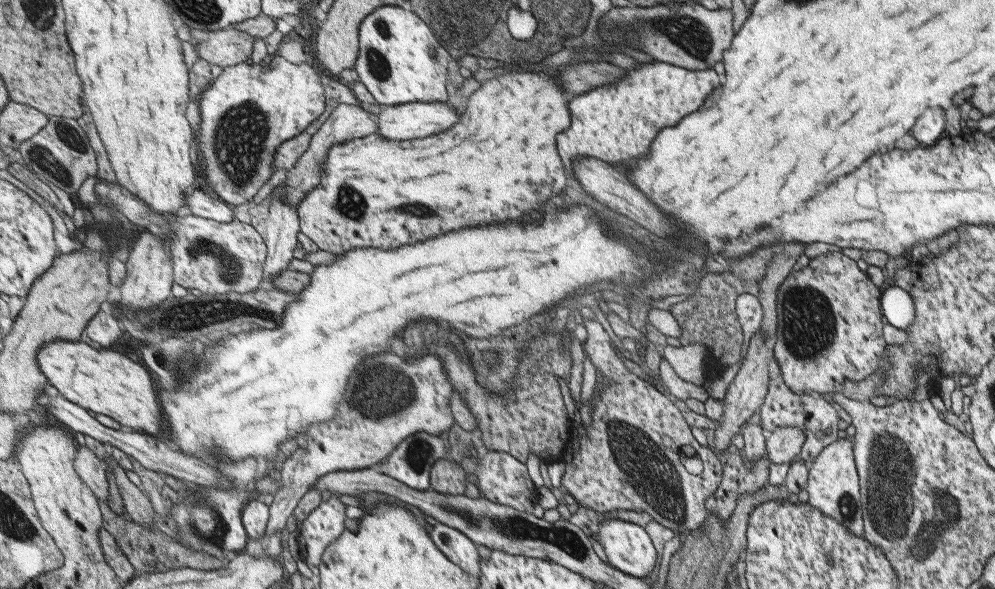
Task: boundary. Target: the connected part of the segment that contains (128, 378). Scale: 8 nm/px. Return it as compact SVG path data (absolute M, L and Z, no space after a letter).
M59 340L40 350L39 366L50 378L51 389L95 413L106 414L129 430L161 436L168 416L160 404L150 370L122 352L96 350L90 344Z

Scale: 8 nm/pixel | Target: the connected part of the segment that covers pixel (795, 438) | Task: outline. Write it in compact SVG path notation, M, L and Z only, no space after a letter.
M779 426L766 436L766 455L776 464L791 464L796 460L806 438L804 431L795 426Z

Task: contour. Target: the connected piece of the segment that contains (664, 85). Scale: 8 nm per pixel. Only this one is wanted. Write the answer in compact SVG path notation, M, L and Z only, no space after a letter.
M660 61L638 63L614 84L602 85L586 94L570 97L572 126L557 136L562 162L570 164L578 156L622 162L646 156L656 134L666 126L676 126L685 116L709 100L708 94L720 84L713 69L692 71Z

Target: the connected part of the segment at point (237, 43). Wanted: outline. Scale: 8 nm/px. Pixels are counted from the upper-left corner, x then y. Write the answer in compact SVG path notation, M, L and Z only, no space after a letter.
M233 27L209 32L202 41L200 58L224 70L248 62L253 57L257 38Z

